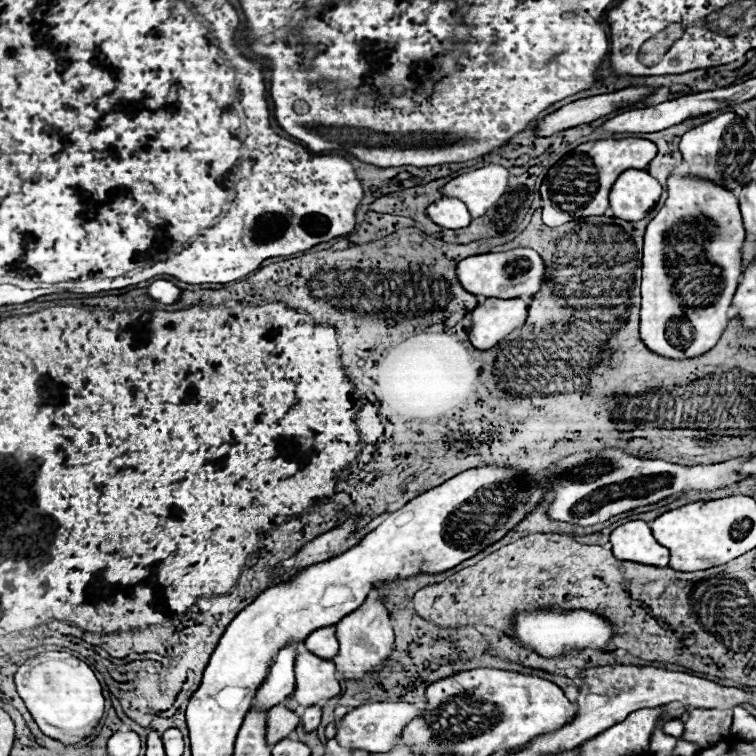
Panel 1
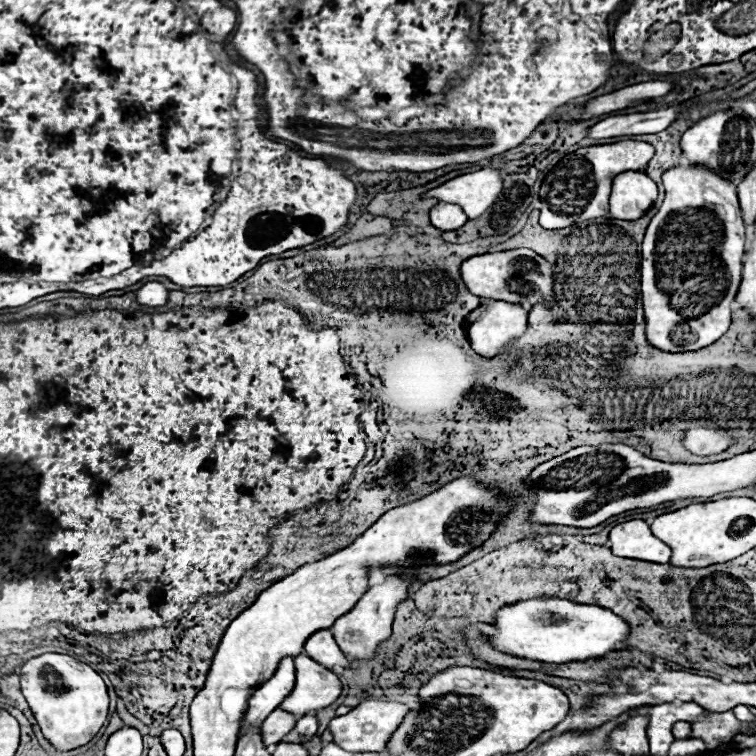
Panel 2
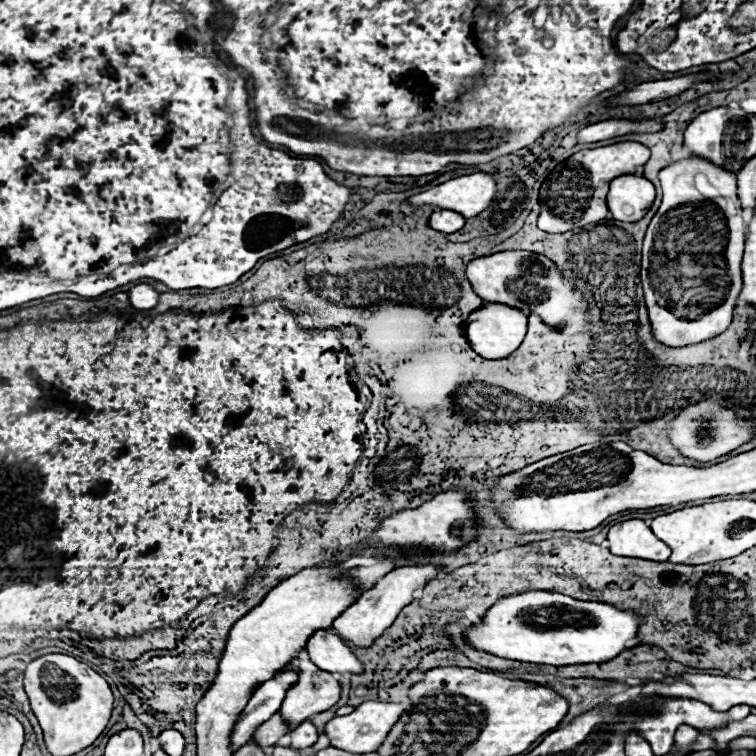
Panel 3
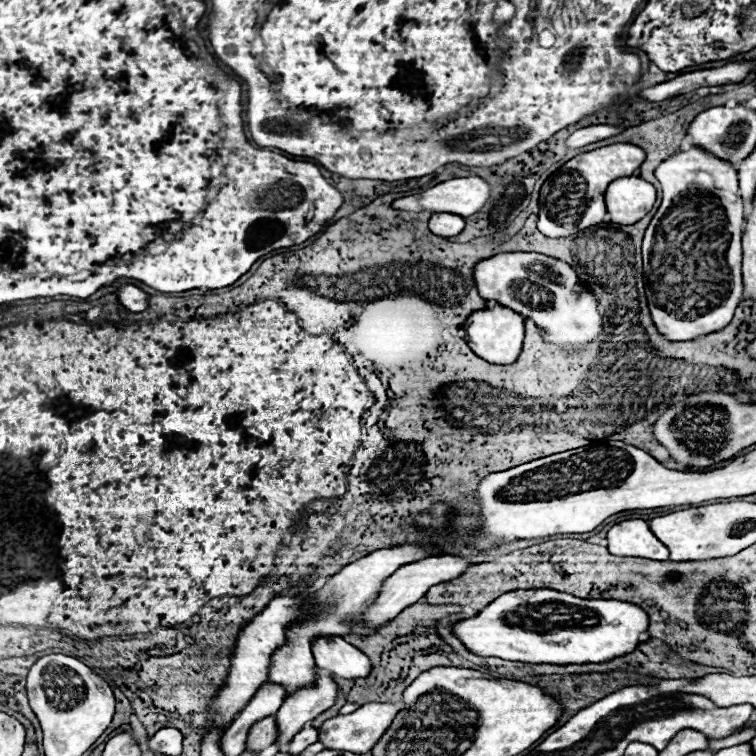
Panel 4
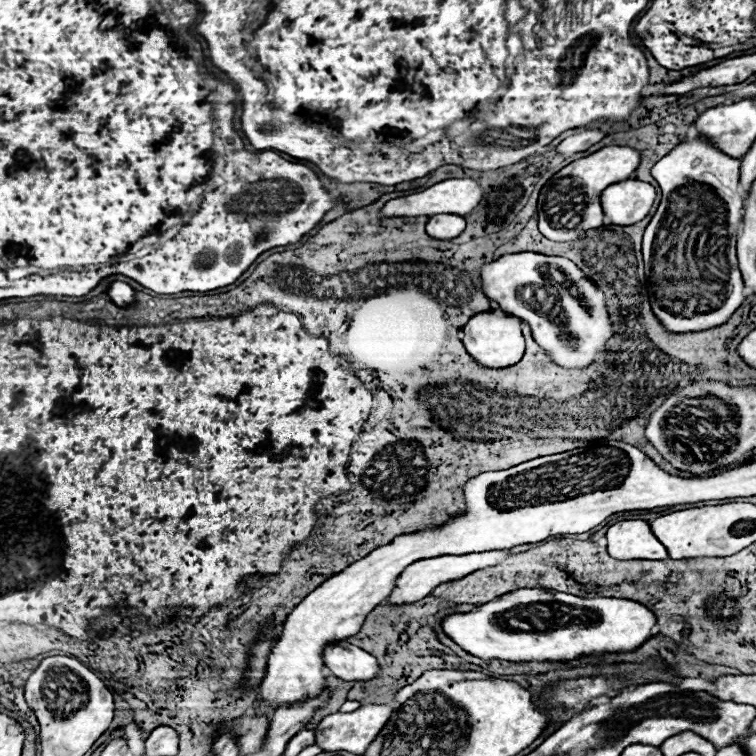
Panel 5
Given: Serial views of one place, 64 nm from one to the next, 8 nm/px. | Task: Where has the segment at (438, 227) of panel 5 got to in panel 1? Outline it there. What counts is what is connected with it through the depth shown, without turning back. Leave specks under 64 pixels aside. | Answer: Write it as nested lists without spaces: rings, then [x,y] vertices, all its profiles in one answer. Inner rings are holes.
[[[442,198],[434,204],[428,206],[428,216],[442,228],[450,228],[450,230],[456,230],[456,228],[464,228],[470,224],[470,214],[468,214],[468,208],[466,204],[462,204],[460,200],[456,198]]]

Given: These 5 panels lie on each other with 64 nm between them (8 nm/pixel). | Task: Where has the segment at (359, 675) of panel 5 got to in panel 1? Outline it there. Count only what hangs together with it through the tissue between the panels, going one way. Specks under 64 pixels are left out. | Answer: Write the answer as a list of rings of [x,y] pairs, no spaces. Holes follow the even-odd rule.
[[[328,626],[328,628],[318,628],[316,632],[312,632],[308,636],[308,640],[304,640],[304,646],[308,652],[320,656],[322,660],[334,660],[336,652],[338,652],[338,640],[336,640],[336,628]]]

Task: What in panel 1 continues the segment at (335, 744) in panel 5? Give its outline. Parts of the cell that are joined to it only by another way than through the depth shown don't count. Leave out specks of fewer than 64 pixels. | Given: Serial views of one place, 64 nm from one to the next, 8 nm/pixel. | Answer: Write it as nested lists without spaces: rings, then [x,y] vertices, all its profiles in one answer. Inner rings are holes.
[[[366,702],[340,718],[340,722],[336,724],[336,740],[340,746],[350,750],[368,750],[372,754],[388,752],[396,746],[404,724],[408,724],[408,720],[412,720],[414,716],[420,716],[420,712],[422,710],[406,702]]]

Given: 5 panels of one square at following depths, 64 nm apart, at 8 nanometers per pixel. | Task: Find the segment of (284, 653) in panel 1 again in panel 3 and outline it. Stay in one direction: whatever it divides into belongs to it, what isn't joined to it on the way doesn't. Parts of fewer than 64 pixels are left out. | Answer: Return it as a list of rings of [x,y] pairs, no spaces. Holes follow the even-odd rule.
[[[284,672],[280,678],[272,678],[268,682],[262,682],[256,692],[252,694],[248,706],[244,712],[238,716],[232,734],[230,734],[230,746],[232,752],[238,752],[250,738],[252,732],[268,720],[268,716],[276,714],[280,710],[280,704],[288,692],[296,684],[296,674],[294,672]]]

